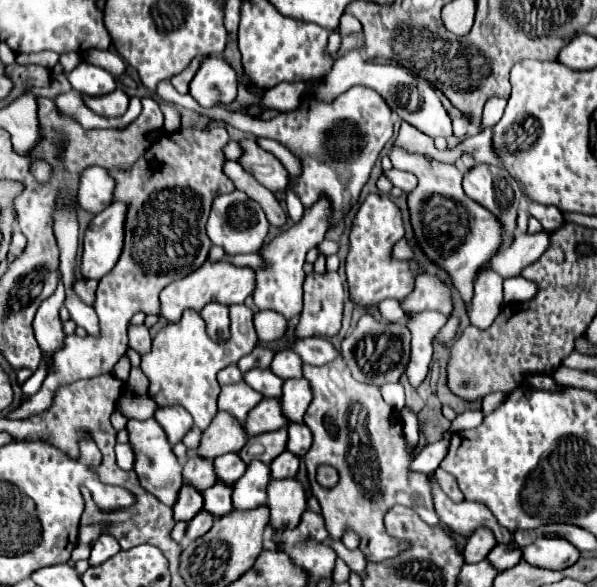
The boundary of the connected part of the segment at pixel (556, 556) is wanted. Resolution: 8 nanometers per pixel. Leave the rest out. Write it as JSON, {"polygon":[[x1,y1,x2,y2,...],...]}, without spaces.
{"polygon":[[536,539,532,545,522,549,522,559,534,567,550,569,550,571,564,571,566,567,574,565,580,557,580,551,566,539]]}

